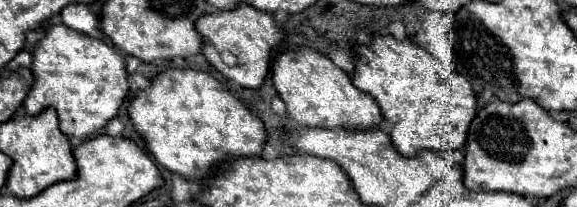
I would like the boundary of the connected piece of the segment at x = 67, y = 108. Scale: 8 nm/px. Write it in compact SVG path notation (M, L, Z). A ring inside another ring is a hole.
M63 23L49 27L43 39L31 51L33 55L33 85L23 101L27 115L37 115L53 107L59 115L59 127L65 135L87 139L99 133L113 119L129 93L125 61L119 51L105 45L101 39L77 33Z

